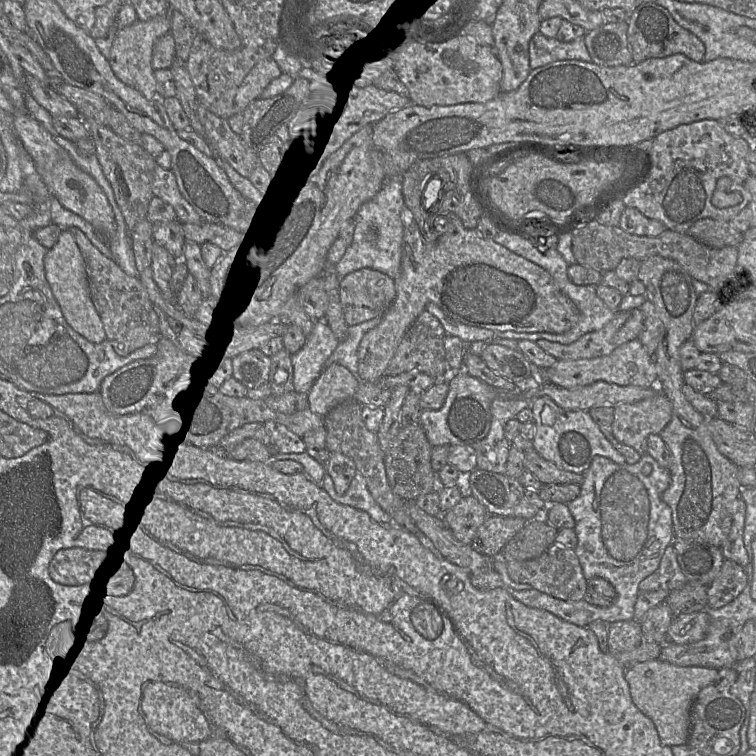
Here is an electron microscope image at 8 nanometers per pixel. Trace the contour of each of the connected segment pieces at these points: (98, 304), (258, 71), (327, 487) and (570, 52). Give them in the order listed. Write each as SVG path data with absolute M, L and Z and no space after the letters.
M70 227L69 231L84 258L91 299L115 352L127 356L147 344L157 344L161 338L159 318L139 278L127 275L103 255L79 228Z
M272 57L258 62L237 90L234 98L234 113L243 112L252 101L260 98L268 84L281 74L280 67Z
M327 472L320 485L336 502L363 510L367 512L374 521L382 525L394 526L391 516L384 511L372 497L367 488L365 477L361 473L356 473L349 489L344 494L338 494L336 492L334 482Z
M537 32L529 42L528 51L531 70L561 60L592 62L584 37L570 42L561 42L556 37L547 38Z

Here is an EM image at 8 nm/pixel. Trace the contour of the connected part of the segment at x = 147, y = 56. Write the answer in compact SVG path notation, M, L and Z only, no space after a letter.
M170 13L147 21L137 20L132 25L118 29L108 58L113 73L123 83L141 92L148 99L158 96L157 81L152 67L152 51L155 42L171 31Z

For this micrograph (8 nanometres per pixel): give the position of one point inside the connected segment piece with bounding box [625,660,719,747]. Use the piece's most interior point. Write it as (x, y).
(664, 692)

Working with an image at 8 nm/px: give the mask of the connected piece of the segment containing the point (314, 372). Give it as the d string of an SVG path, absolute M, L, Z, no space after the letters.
M324 319L314 320L313 330L307 336L304 346L291 355L296 392L309 392L338 343L339 340Z

